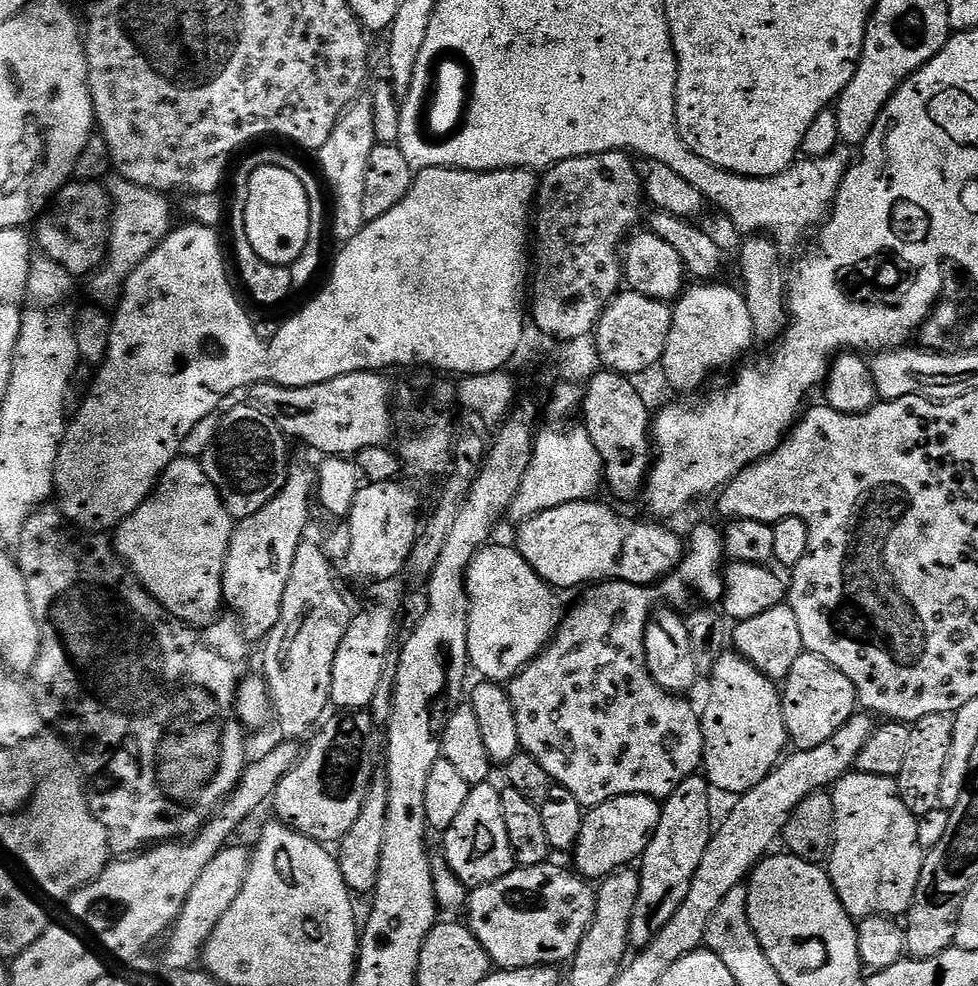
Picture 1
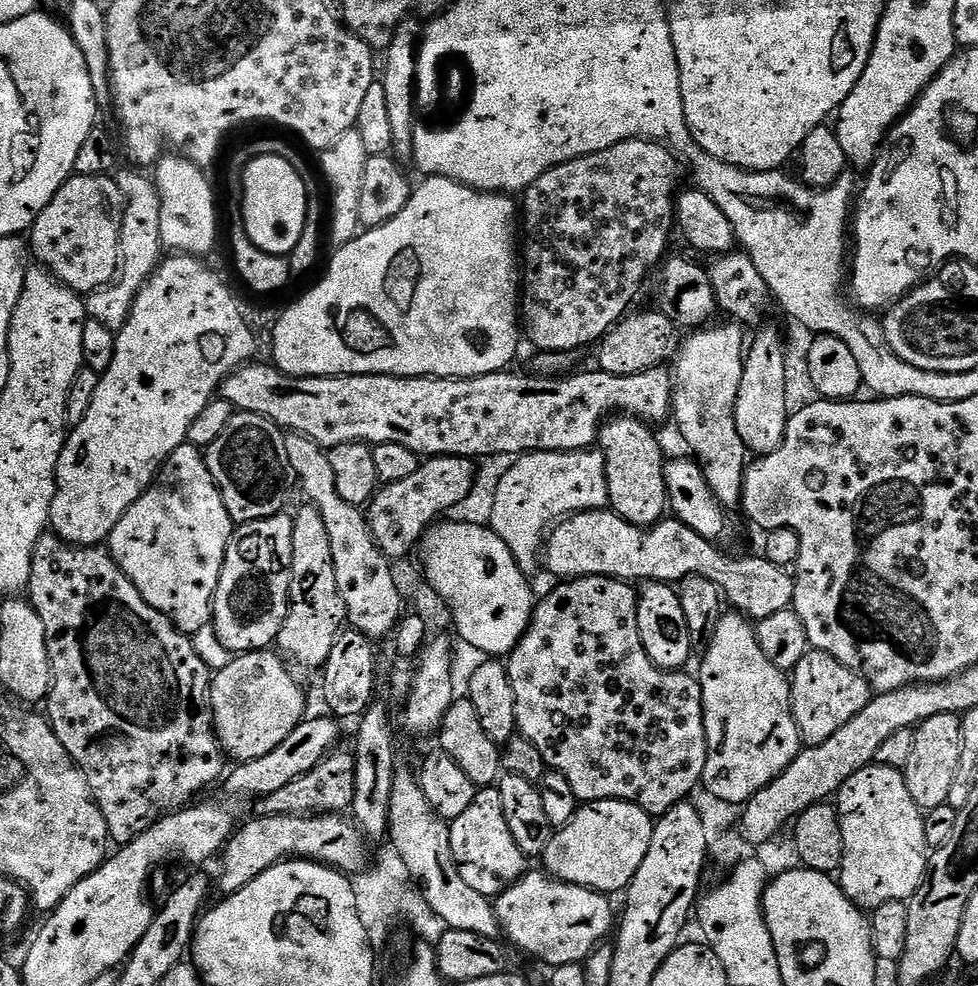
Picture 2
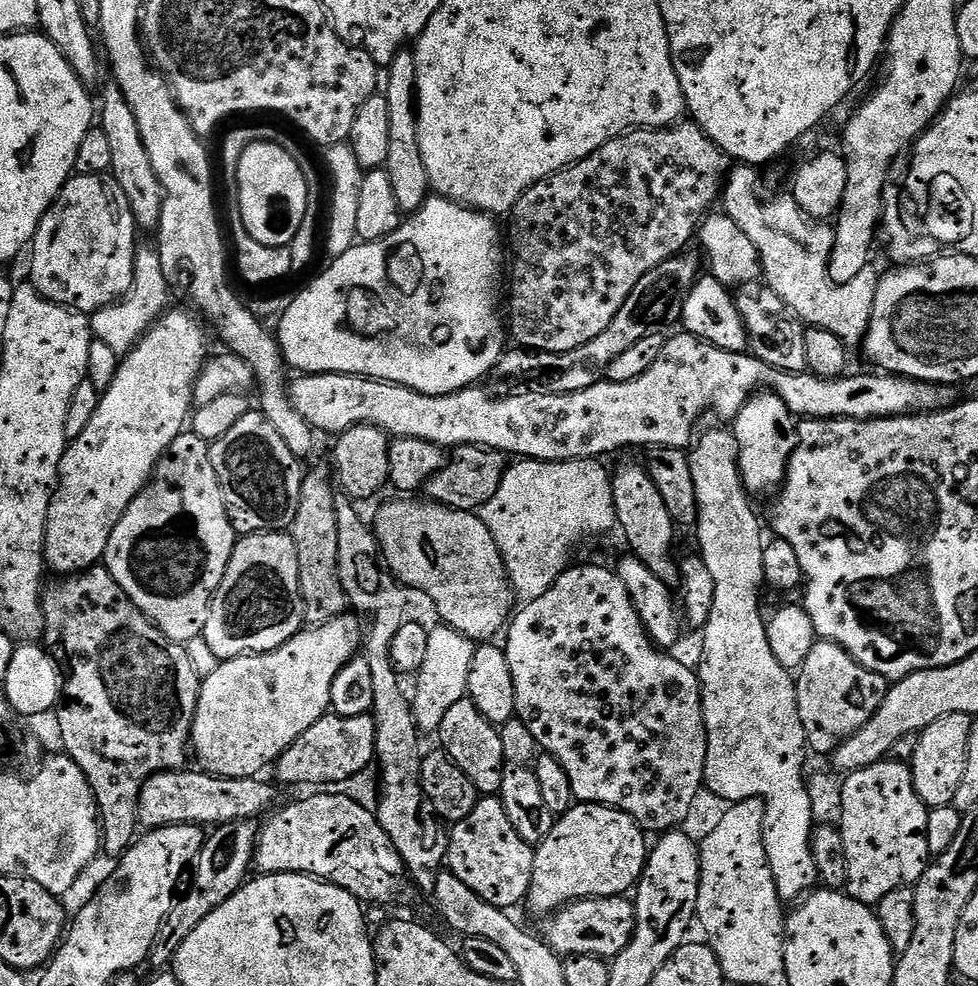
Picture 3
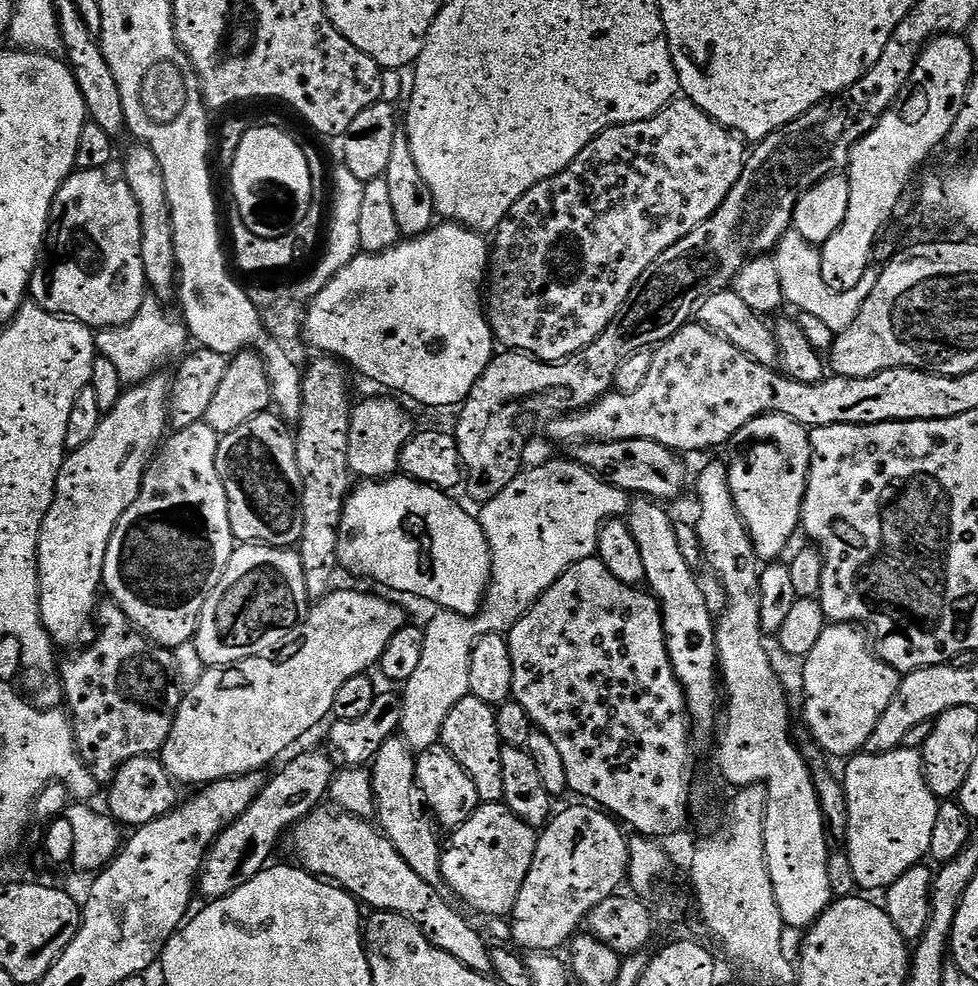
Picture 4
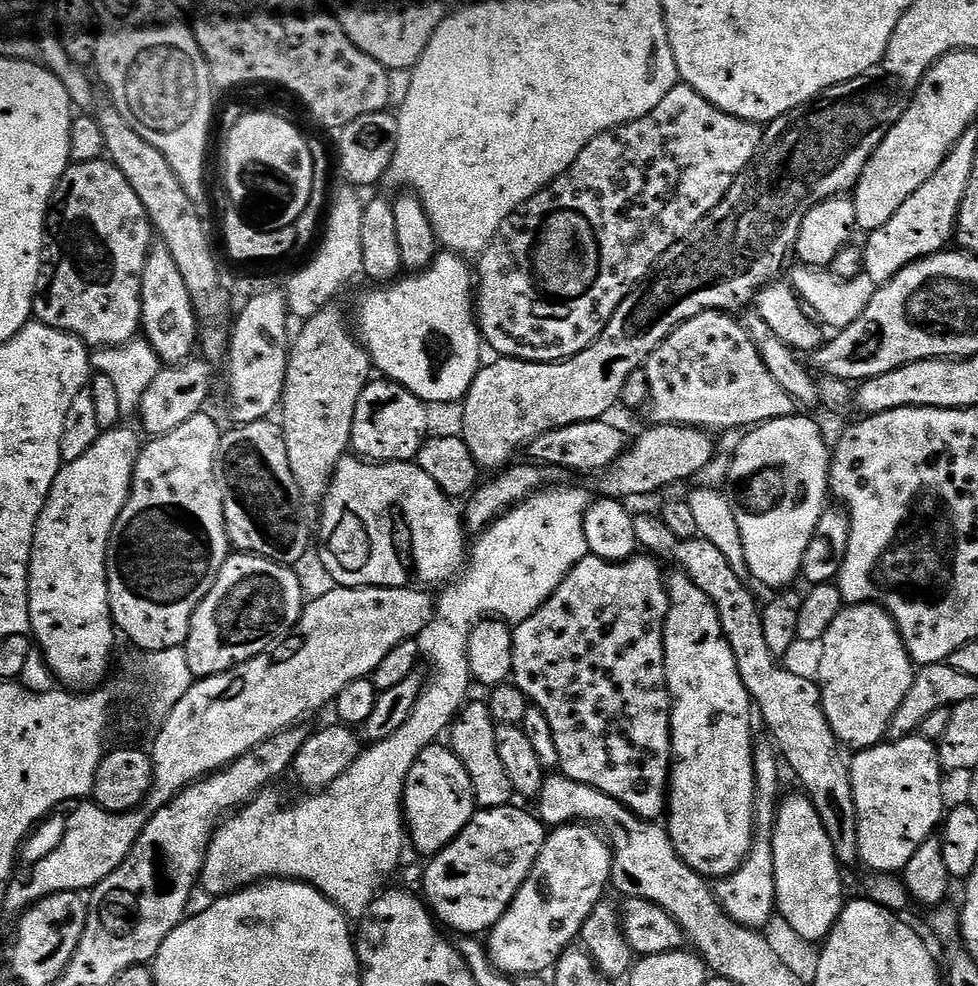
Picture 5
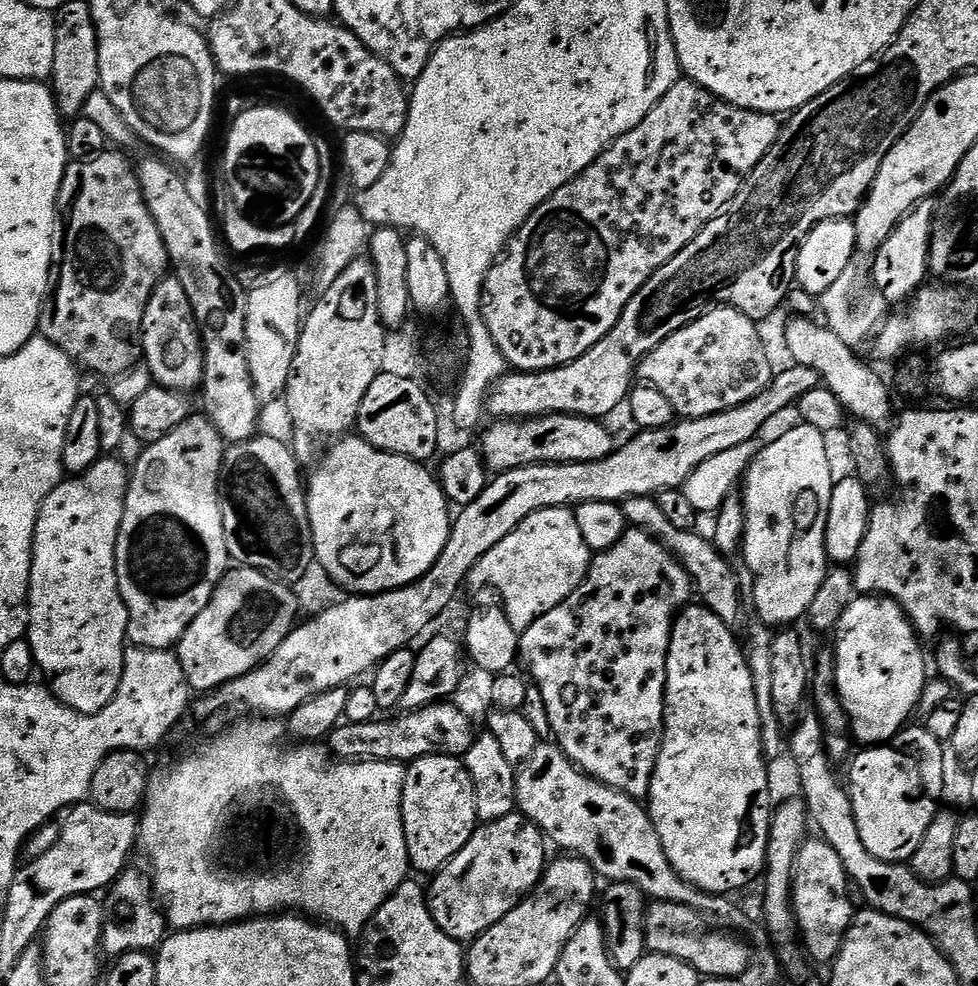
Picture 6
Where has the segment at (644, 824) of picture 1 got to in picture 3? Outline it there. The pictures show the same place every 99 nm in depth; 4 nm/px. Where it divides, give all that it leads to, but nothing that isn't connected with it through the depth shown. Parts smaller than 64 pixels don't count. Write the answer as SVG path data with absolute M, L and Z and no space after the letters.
M573 804L571 810L553 823L544 841L535 845L534 874L526 908L539 918L547 918L574 900L631 893L648 861L650 840L647 838L640 823L622 810L604 804Z

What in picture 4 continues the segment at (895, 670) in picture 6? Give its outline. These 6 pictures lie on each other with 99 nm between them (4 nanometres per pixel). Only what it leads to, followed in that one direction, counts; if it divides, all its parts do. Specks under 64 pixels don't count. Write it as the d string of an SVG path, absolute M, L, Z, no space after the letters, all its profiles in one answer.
M835 622L825 626L822 630L822 638L818 638L818 643L814 645L814 650L810 650L810 654L803 657L802 664L804 664L804 720L808 723L808 732L816 739L817 746L822 751L829 752L832 756L844 756L843 758L851 758L863 753L868 747L870 734L874 734L874 726L878 726L878 718L882 718L882 714L886 711L886 706L890 706L894 694L898 694L898 686L902 679L901 673L895 672L889 664L877 658L870 647L869 637L859 627Z

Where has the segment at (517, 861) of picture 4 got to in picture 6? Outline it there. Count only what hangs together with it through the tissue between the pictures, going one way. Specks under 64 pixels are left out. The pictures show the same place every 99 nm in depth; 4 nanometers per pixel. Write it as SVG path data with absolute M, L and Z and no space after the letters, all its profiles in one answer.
M519 814L480 824L470 842L431 877L432 885L427 885L428 909L434 922L450 938L461 942L477 940L494 922L502 922L539 884L546 867L544 844L546 837L540 827Z

